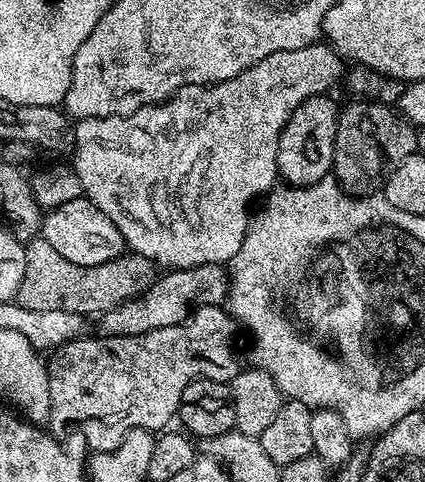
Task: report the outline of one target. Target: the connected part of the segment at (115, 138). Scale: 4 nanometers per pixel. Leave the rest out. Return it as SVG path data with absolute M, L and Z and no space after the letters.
M315 43L308 47L300 47L296 51L276 51L268 55L268 59L260 59L252 67L248 67L240 75L227 81L218 81L215 85L186 85L181 91L157 105L146 105L129 113L127 117L89 117L78 121L74 125L74 148L72 150L72 168L82 184L84 196L90 200L120 231L126 240L127 250L137 256L146 257L154 262L155 266L163 270L187 269L201 265L225 266L240 251L240 243L244 243L246 228L250 226L252 208L250 204L263 195L269 194L279 180L278 175L278 140L296 107L304 103L304 99L316 97L330 91L334 84L341 82L344 77L344 61L333 48L326 43Z

